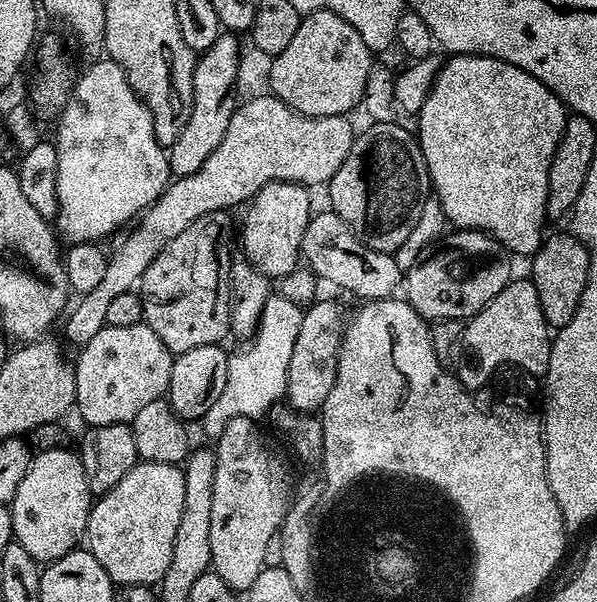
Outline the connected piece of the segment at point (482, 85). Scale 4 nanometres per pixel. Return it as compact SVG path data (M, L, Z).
M456 53L448 56L439 67L439 74L435 77L433 87L425 99L425 103L419 109L417 120L419 120L419 129L417 128L417 140L423 158L427 164L427 174L431 177L431 188L434 196L439 196L439 205L443 208L443 213L452 221L456 230L460 229L482 229L485 233L490 233L499 242L508 254L516 258L524 257L530 259L534 257L535 252L545 240L543 233L543 224L549 221L547 215L547 192L549 191L549 163L553 163L553 151L557 151L557 143L561 139L561 131L565 127L569 113L565 108L562 99L545 83L541 83L533 75L529 75L521 67L513 63L505 63L496 57L486 57L485 55L473 55L472 53Z

